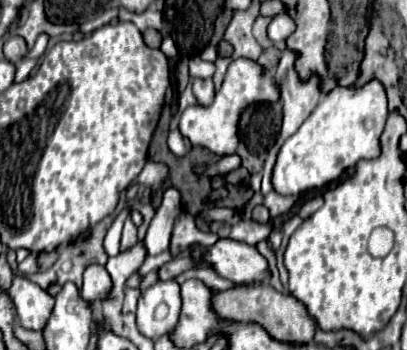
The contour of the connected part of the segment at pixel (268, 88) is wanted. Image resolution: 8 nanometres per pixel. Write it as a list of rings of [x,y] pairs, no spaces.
[[[232,60],[232,64],[228,66],[228,72],[232,72],[232,78],[226,78],[226,84],[220,88],[220,92],[216,94],[212,106],[188,106],[182,116],[180,116],[180,134],[186,136],[194,146],[204,146],[210,152],[218,154],[218,156],[226,156],[232,154],[236,150],[238,144],[238,134],[236,134],[236,124],[240,118],[240,112],[252,104],[252,102],[274,102],[278,100],[278,88],[270,76],[268,70],[264,70],[258,62],[252,60]]]

